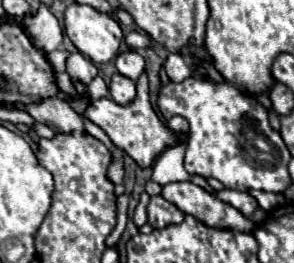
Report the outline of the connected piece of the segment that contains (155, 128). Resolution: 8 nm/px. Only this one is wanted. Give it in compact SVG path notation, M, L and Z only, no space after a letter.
M146 73L138 79L138 95L136 95L136 99L134 99L134 103L130 103L130 105L118 105L118 103L114 103L112 99L108 99L108 97L102 97L102 99L92 99L90 97L90 93L88 93L88 87L82 83L82 81L72 81L74 83L74 87L76 87L76 95L70 95L72 99L80 99L80 97L88 97L90 101L88 101L88 107L84 109L84 113L82 113L82 117L86 117L86 119L90 119L92 123L96 123L110 139L112 139L112 143L118 147L118 149L122 149L122 151L126 151L140 167L150 167L152 165L152 161L156 159L156 155L160 153L160 151L164 151L166 147L170 147L170 145L174 145L178 139L172 135L172 131L168 129L168 127L164 127L164 123L158 119L158 115L156 115L156 111L152 109L152 105L150 105L150 101L148 101L148 77L146 77Z

